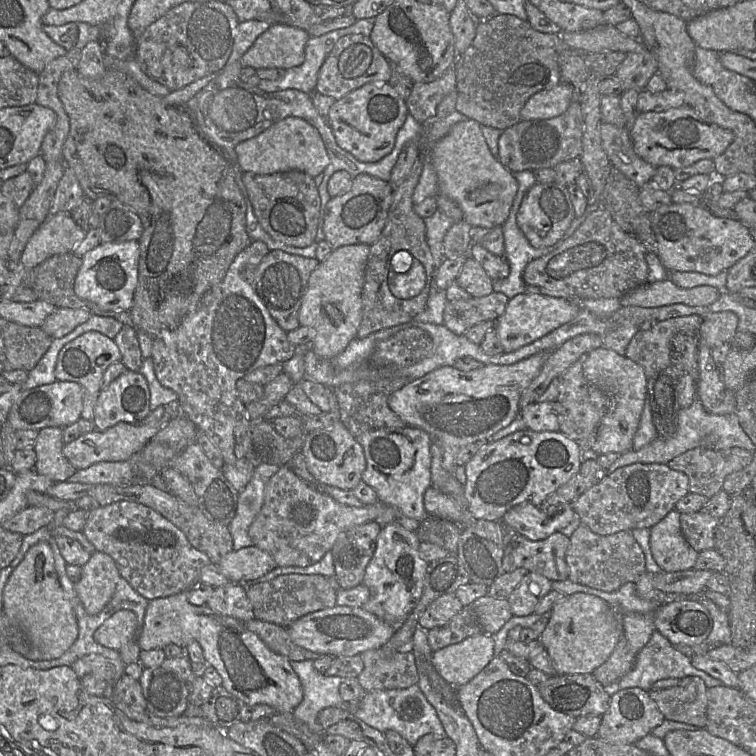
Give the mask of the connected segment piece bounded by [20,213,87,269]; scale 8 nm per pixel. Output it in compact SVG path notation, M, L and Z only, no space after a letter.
M69 213L50 215L28 240L20 257L20 262L24 267L32 269L54 255L72 253L74 248L83 241L86 232L74 222Z

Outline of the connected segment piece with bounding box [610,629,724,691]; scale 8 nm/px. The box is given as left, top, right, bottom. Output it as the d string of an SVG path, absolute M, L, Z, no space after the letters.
M654 630L647 644L638 652L634 667L617 681L611 691L617 691L626 688L638 687L645 691L650 691L652 685L658 681L667 678L682 679L687 676L698 676L708 688L723 686L724 684L707 674L706 672L695 668L691 664L690 657L680 652L670 641L665 638L658 630Z

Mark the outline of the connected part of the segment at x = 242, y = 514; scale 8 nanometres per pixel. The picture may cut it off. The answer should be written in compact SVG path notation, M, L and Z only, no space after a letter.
M258 464L249 483L239 491L236 515L228 526L233 539L233 550L253 545L248 534L249 527L261 510L268 481L279 469L278 465Z

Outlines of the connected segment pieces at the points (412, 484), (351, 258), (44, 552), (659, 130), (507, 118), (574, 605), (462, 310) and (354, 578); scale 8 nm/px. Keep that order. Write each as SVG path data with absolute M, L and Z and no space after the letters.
M417 427L370 430L356 437L362 445L366 468L362 481L372 487L378 501L398 508L405 516L421 521L427 515L424 493L431 486L431 453L433 438Z
M370 245L341 246L331 253L310 274L298 311L301 326L313 330L310 348L322 359L332 359L345 350L356 337L362 320L362 289Z
M49 543L33 545L9 577L2 597L3 613L17 621L29 640L29 652L24 657L32 661L53 660L62 656L77 640L76 615L67 599L54 564Z
M682 106L662 112L640 113L629 131L635 153L654 167L669 166L673 169L693 165L702 159L714 159L725 152L734 140L731 130L704 120L693 108Z
M497 14L489 19L480 19L473 42L455 61L458 93L455 110L481 125L502 131L516 125L521 121L521 109L532 95L561 83L559 57L569 48L557 34L541 33L528 20L511 14Z
M577 592L565 595L552 608L552 617L539 637L557 674L592 673L612 654L624 636L622 614L600 597Z
M496 291L483 297L447 301L443 324L453 333L463 335L477 323L496 321L504 313L508 301L504 293Z
M372 521L352 527L339 535L330 551L339 588L350 589L363 582L381 528Z

